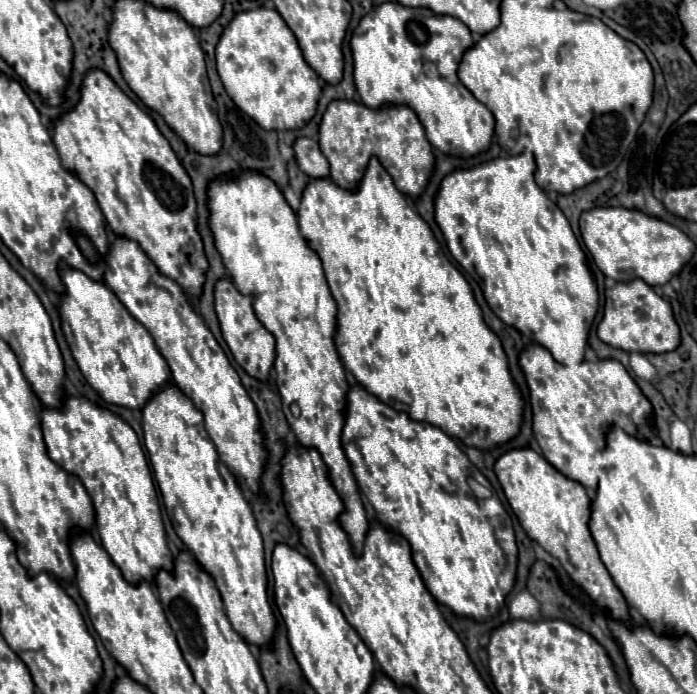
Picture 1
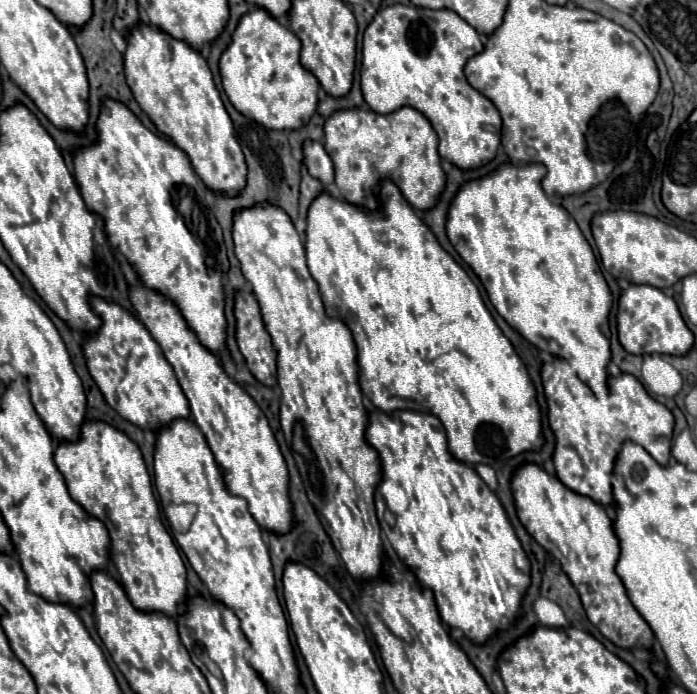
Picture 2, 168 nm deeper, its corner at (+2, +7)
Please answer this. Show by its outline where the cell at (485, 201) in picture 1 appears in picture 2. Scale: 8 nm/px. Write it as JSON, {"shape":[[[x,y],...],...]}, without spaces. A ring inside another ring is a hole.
{"shape":[[[503,164],[483,180],[461,186],[449,208],[447,236],[463,262],[479,276],[491,304],[505,322],[539,350],[571,362],[577,368],[579,378],[597,398],[603,398],[607,396],[607,364],[611,362],[609,312],[613,296],[577,222],[565,208],[553,206],[543,192],[541,180],[545,174],[547,170],[543,164]]]}

